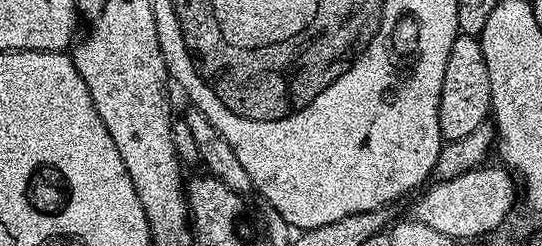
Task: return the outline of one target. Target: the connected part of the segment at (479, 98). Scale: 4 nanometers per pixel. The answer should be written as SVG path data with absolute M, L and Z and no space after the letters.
M458 34L449 48L449 64L445 64L445 80L441 84L439 127L444 143L456 142L488 121L491 113L489 68L485 68L485 52L481 52L478 37Z

